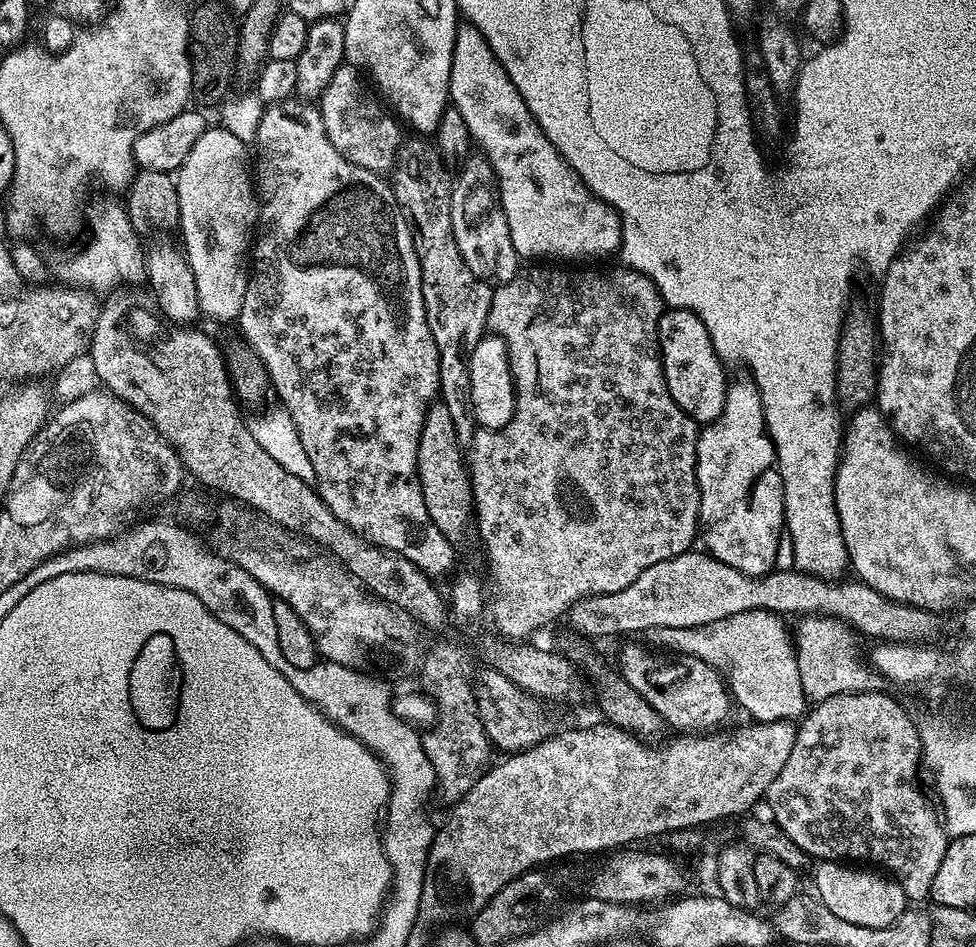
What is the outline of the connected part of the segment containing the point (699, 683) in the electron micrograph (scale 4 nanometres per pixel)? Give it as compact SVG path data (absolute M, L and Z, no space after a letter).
M628 644L620 656L618 671L642 698L660 715L665 725L673 724L676 730L698 730L703 726L719 725L728 712L730 693L725 681L707 660L696 656L669 654L664 650L647 652L636 644Z

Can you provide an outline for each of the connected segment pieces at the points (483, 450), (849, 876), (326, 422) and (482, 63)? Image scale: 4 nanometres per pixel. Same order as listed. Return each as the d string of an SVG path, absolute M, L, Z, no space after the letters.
M636 276L636 280L630 280L630 282L640 282L640 284L632 284L632 286L630 286L630 290L640 290L640 292L638 292L638 294L636 294L636 296L640 296L640 298L642 298L642 300L646 300L646 304L648 304L648 302L650 302L650 304L648 304L648 312L652 312L652 314L650 314L650 316L648 316L648 314L646 314L646 320L642 320L642 328L646 328L646 330L638 330L638 332L628 332L628 330L626 330L626 328L628 328L628 324L626 324L626 326L622 326L622 324L620 324L620 326L618 326L618 324L616 324L616 322L614 322L614 330L612 330L612 332L610 332L610 336L604 336L604 338L602 338L602 336L598 336L598 334L594 334L594 336L596 336L596 338L600 338L600 342L588 342L588 344L584 344L584 346L570 346L570 344L568 344L568 342L564 342L564 338L558 338L558 336L556 336L556 330L542 330L542 328L540 328L540 330L536 330L536 314L534 314L534 312L520 312L520 310L510 310L510 294L504 294L504 292L503 292L503 291L502 291L502 290L501 290L501 289L500 289L500 288L499 288L499 287L497 287L497 288L496 288L496 289L495 289L495 291L493 291L493 294L492 294L492 301L491 301L491 302L490 302L490 308L489 308L489 310L490 310L490 311L492 311L492 318L491 318L491 321L490 321L490 323L488 323L488 324L487 324L487 327L486 327L486 328L487 328L487 331L488 331L488 332L489 332L489 333L491 333L491 335L493 335L493 336L500 336L500 337L501 337L501 339L503 339L503 340L504 340L504 342L505 342L505 348L506 348L506 350L507 350L507 351L508 351L508 360L509 360L509 370L510 370L510 371L511 371L511 372L512 372L512 379L513 379L513 381L514 381L514 383L515 383L515 408L514 408L514 410L513 410L513 414L512 414L512 417L511 417L511 418L510 418L510 420L509 420L509 421L508 421L508 422L506 422L506 424L505 424L505 425L504 425L504 426L502 426L502 427L501 427L501 428L500 428L500 429L486 429L486 428L481 428L481 427L477 427L477 428L476 428L476 429L475 429L475 431L473 431L473 432L472 432L472 433L471 433L471 436L470 436L470 441L471 441L471 440L472 440L472 453L471 453L471 452L470 452L470 451L469 451L469 452L468 452L468 453L467 453L467 456L466 456L466 463L467 463L467 466L468 466L468 471L469 471L469 473L470 473L470 475L471 475L471 477L472 477L472 502L473 502L473 505L474 505L474 524L475 524L475 527L476 527L476 528L477 528L477 529L478 529L478 540L479 540L479 536L480 536L480 540L481 540L481 542L482 542L482 543L484 543L484 552L485 552L485 554L486 554L486 555L488 555L488 562L489 562L489 564L490 564L490 565L491 565L491 566L492 566L492 576L493 576L493 578L494 578L494 579L496 579L496 588L497 588L497 590L498 590L498 591L500 591L500 597L498 597L498 598L497 598L497 600L496 600L496 601L494 601L494 602L493 602L493 604L492 604L492 620L493 620L493 622L494 622L494 623L496 623L496 625L494 625L494 628L495 628L495 631L496 631L496 632L498 632L498 633L499 633L499 634L500 634L500 635L501 635L501 636L503 636L503 637L507 637L507 638L508 638L508 640L510 640L510 641L515 641L515 642L520 642L520 641L523 641L523 640L524 640L524 639L525 639L525 638L528 638L528 637L530 637L530 636L528 636L528 635L530 635L530 634L531 634L531 632L532 632L532 631L534 631L534 630L535 630L535 628L540 628L540 627L542 627L542 626L543 626L543 624L548 624L548 623L550 623L550 622L551 622L551 620L552 620L552 619L554 619L554 618L555 618L555 616L561 616L561 617L563 617L563 616L564 616L564 615L565 615L565 613L567 613L567 611L568 611L568 609L569 609L569 608L573 608L573 606L575 606L575 605L576 605L576 603L578 603L578 601L580 601L580 600L585 600L585 599L586 599L586 598L590 598L590 597L591 597L591 596L601 596L601 595L602 595L602 594L614 594L614 593L615 593L615 592L617 592L617 591L618 591L618 590L626 590L626 586L630 586L630 582L634 582L634 578L638 578L638 574L642 574L642 570L650 570L650 566L654 566L654 562L666 562L666 558L674 558L674 557L675 557L675 556L677 556L677 555L678 555L678 554L682 554L682 553L683 553L683 552L686 552L686 551L689 551L689 549L691 549L691 548L692 548L692 547L693 547L693 544L692 544L692 539L694 539L694 538L695 538L695 536L696 536L696 539L697 539L697 536L698 536L698 525L699 525L699 523L700 523L700 487L699 487L699 486L698 486L698 482L697 482L697 481L696 481L696 438L697 438L697 435L698 435L698 424L697 424L697 423L696 423L696 422L695 422L695 421L693 421L693 420L692 420L692 419L691 419L691 417L689 417L689 416L688 416L688 415L687 415L687 413L685 413L685 412L684 412L684 411L682 411L682 409L680 409L680 408L679 408L679 406L678 406L678 403L676 403L676 402L674 402L674 398L672 398L672 397L671 397L671 396L670 396L670 390L668 390L668 389L667 389L667 384L666 384L666 378L665 378L665 377L664 377L664 374L663 374L663 366L662 366L662 364L661 364L661 357L660 357L660 347L659 347L659 345L658 345L658 323L657 323L657 322L656 322L656 312L659 312L659 304L658 304L658 303L657 303L657 298L656 298L656 294L655 294L655 293L654 293L654 292L653 292L653 291L652 291L652 286L651 286L651 284L648 284L648 281L647 281L647 280L644 280L644 278L640 278L640 276Z
M821 861L817 867L815 893L820 903L826 905L835 917L866 927L884 928L894 923L907 909L904 891L889 877L880 878L837 861Z
M289 98L264 109L254 141L254 191L258 197L258 231L250 249L248 285L242 298L238 325L240 324L241 330L244 331L243 339L268 371L271 391L284 403L281 405L288 411L298 430L302 450L306 450L306 458L310 458L310 466L314 466L314 474L311 477L314 487L319 492L322 502L334 514L334 518L348 524L350 530L356 532L361 540L376 544L385 552L397 552L430 578L444 576L456 560L457 549L444 537L442 530L438 530L438 526L430 522L430 514L426 514L426 502L422 498L420 479L416 473L418 438L422 434L422 422L428 413L429 403L440 395L440 355L434 342L434 334L430 334L430 326L426 322L420 264L416 257L408 217L396 201L391 183L383 175L362 170L362 166L354 166L354 162L342 158L342 154L334 150L334 142L326 138L319 107L315 103L303 102L298 98Z
M467 22L456 29L448 94L451 107L462 114L475 147L480 147L477 149L492 167L517 257L560 252L565 258L578 258L580 252L619 248L622 226L615 208L584 185L578 173L562 158L552 144L552 137L547 136L534 114L530 114L522 94L518 94L518 86L506 74L486 38Z

